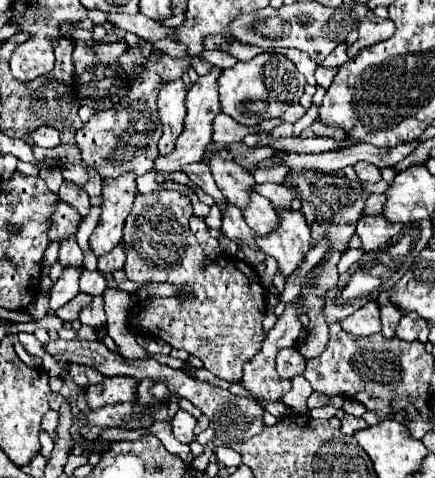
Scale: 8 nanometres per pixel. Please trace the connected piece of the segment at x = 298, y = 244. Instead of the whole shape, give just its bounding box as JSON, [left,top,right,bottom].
[257,210,311,282]

